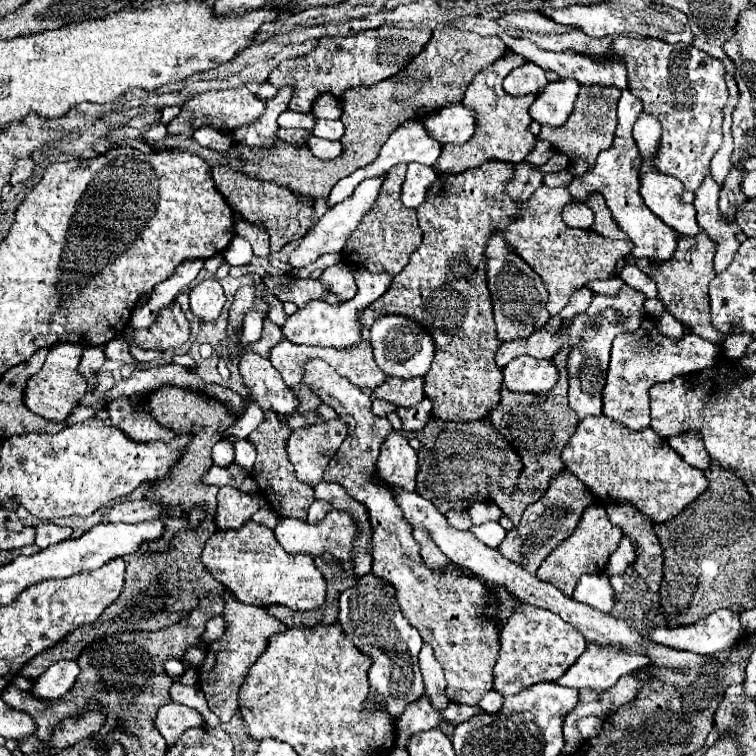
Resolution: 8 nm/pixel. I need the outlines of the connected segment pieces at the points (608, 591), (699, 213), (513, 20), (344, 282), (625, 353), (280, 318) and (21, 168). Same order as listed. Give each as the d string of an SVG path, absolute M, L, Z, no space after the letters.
M604 572L584 574L580 576L572 598L598 608L600 612L610 613L614 607L614 588Z
M708 176L700 188L694 192L694 208L696 208L696 220L698 226L708 234L708 238L716 244L716 272L722 272L732 262L740 242L736 240L734 228L724 220L724 216L718 210L718 192L720 186Z
M522 10L502 12L498 24L502 28L518 28L522 32L534 32L534 34L564 34L572 30L568 26L556 24L554 20L542 16L540 12L522 12Z
M338 264L338 266L330 266L324 270L322 278L324 286L332 292L332 294L338 294L340 300L350 300L356 296L356 282L354 282L354 276L352 272L344 266L344 264Z
M652 318L642 320L642 326L632 332L618 336L612 344L612 369L608 370L606 386L602 392L602 414L616 422L622 422L630 430L644 430L650 426L648 390L656 382L666 382L676 376L686 376L712 368L722 356L720 346L712 344L700 336L686 334L680 342L662 336Z
M272 302L270 306L272 306L270 310L274 310L274 312L270 312L270 320L272 320L276 326L282 328L284 322L286 322L286 318L288 318L288 316L284 314L284 310L282 310L282 302Z
M22 158L22 160L16 160L14 168L12 168L12 178L10 178L10 184L18 184L22 180L26 180L30 174L32 174L32 158Z

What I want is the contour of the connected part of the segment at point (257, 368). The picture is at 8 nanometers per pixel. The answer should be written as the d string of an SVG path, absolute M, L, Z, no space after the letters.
M246 352L240 364L240 374L250 390L250 396L262 410L274 410L278 414L294 414L300 402L292 390L284 384L280 372L260 354Z

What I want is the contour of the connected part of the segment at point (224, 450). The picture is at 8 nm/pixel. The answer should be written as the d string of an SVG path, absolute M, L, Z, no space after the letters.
M220 440L214 444L212 460L216 466L230 466L234 462L234 444L230 440Z

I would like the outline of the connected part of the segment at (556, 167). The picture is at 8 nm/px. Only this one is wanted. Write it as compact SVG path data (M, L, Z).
M555 153L545 165L539 167L539 170L544 174L554 173L567 168L568 165L569 158L566 154Z

